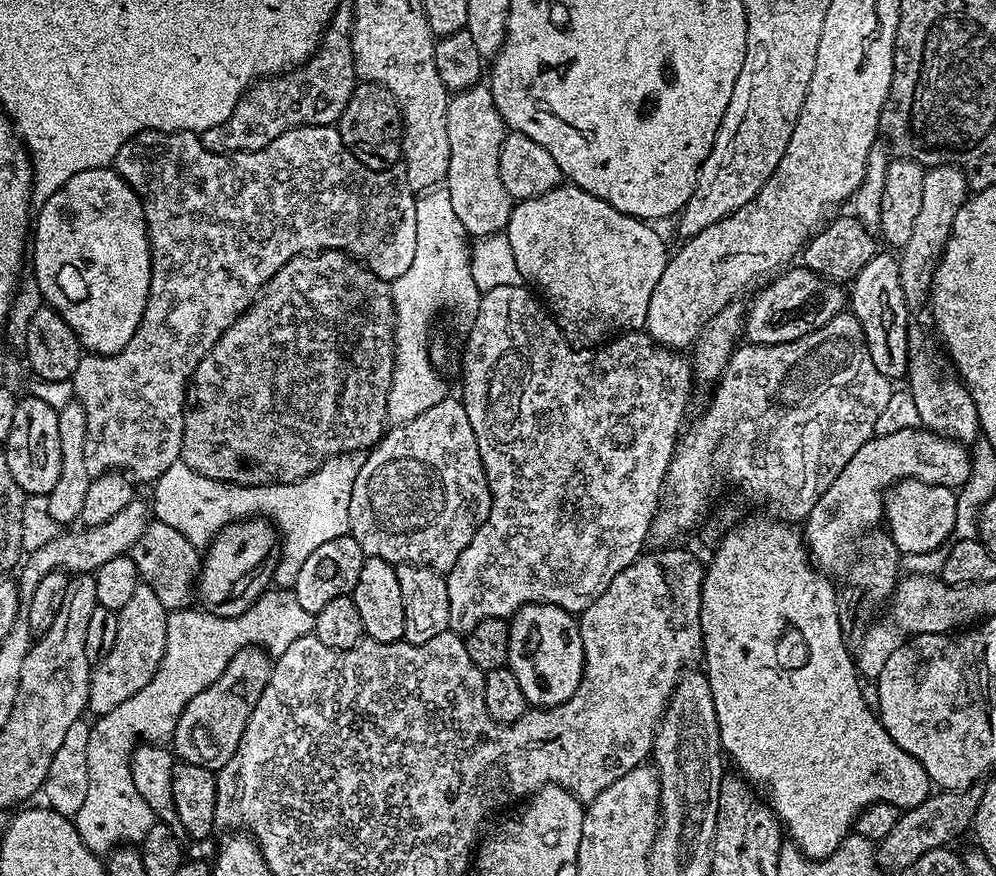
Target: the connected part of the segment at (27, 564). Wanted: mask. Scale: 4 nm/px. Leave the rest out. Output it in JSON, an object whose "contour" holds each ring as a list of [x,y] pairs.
{"contour":[[[133,498],[121,512],[114,514],[114,518],[102,522],[96,528],[84,528],[79,530],[80,532],[65,531],[63,534],[59,534],[52,541],[47,542],[46,546],[31,552],[23,561],[22,567],[19,569],[20,576],[18,575],[21,601],[26,602],[32,597],[34,586],[38,586],[38,582],[42,582],[42,578],[46,578],[46,574],[57,570],[79,570],[84,574],[92,574],[102,566],[102,562],[110,562],[110,558],[118,558],[131,553],[134,542],[138,542],[138,538],[142,538],[149,523],[149,505],[145,501],[143,504],[140,498]]]}

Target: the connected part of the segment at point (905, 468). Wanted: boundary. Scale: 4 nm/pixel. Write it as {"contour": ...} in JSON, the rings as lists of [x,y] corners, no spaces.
{"contour":[[[923,426],[873,436],[842,466],[842,474],[830,482],[826,494],[817,498],[814,510],[803,521],[802,535],[811,559],[825,566],[831,562],[832,552],[873,531],[879,525],[876,523],[884,520],[884,498],[897,480],[921,480],[959,490],[970,478],[971,462],[969,449],[961,441],[949,440]]]}

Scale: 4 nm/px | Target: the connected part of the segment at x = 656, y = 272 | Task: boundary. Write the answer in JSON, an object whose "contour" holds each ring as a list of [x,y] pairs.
{"contour":[[[562,182],[546,194],[538,194],[529,200],[519,201],[510,214],[506,235],[510,242],[510,250],[514,250],[514,262],[518,262],[518,274],[521,281],[533,289],[540,288],[539,295],[550,305],[551,315],[555,317],[556,325],[560,327],[560,331],[564,333],[568,343],[573,346],[599,346],[619,333],[635,332],[647,325],[650,294],[654,294],[654,286],[658,286],[658,278],[662,278],[662,270],[666,270],[670,255],[670,248],[664,245],[663,238],[651,226],[653,227],[651,223],[645,222],[641,217],[622,214],[619,208],[610,206],[610,202],[602,202],[602,198],[582,190],[579,184]]]}

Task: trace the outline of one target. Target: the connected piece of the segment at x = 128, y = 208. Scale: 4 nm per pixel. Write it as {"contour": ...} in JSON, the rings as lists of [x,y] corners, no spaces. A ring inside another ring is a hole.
{"contour":[[[115,167],[82,170],[82,174],[74,174],[74,178],[70,178],[70,182],[66,182],[57,192],[50,194],[50,198],[46,198],[46,202],[39,205],[37,212],[40,213],[37,216],[35,213],[34,227],[30,232],[30,268],[32,264],[32,272],[36,275],[36,288],[44,295],[43,303],[47,307],[53,308],[64,319],[66,326],[70,326],[70,330],[74,330],[74,334],[80,340],[81,349],[97,356],[115,356],[117,352],[122,351],[128,345],[130,338],[134,338],[134,334],[142,322],[152,277],[152,255],[148,245],[148,227],[138,194],[118,175]]]}

